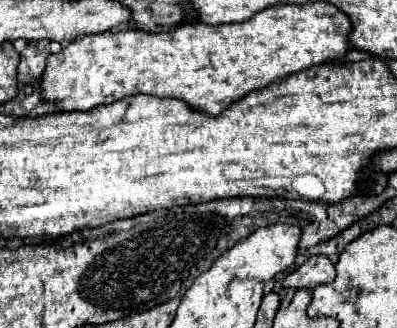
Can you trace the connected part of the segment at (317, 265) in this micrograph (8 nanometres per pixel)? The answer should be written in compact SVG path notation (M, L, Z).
M312 256L298 270L290 272L284 278L286 288L308 288L312 290L318 284L326 284L334 280L334 264L328 256Z

